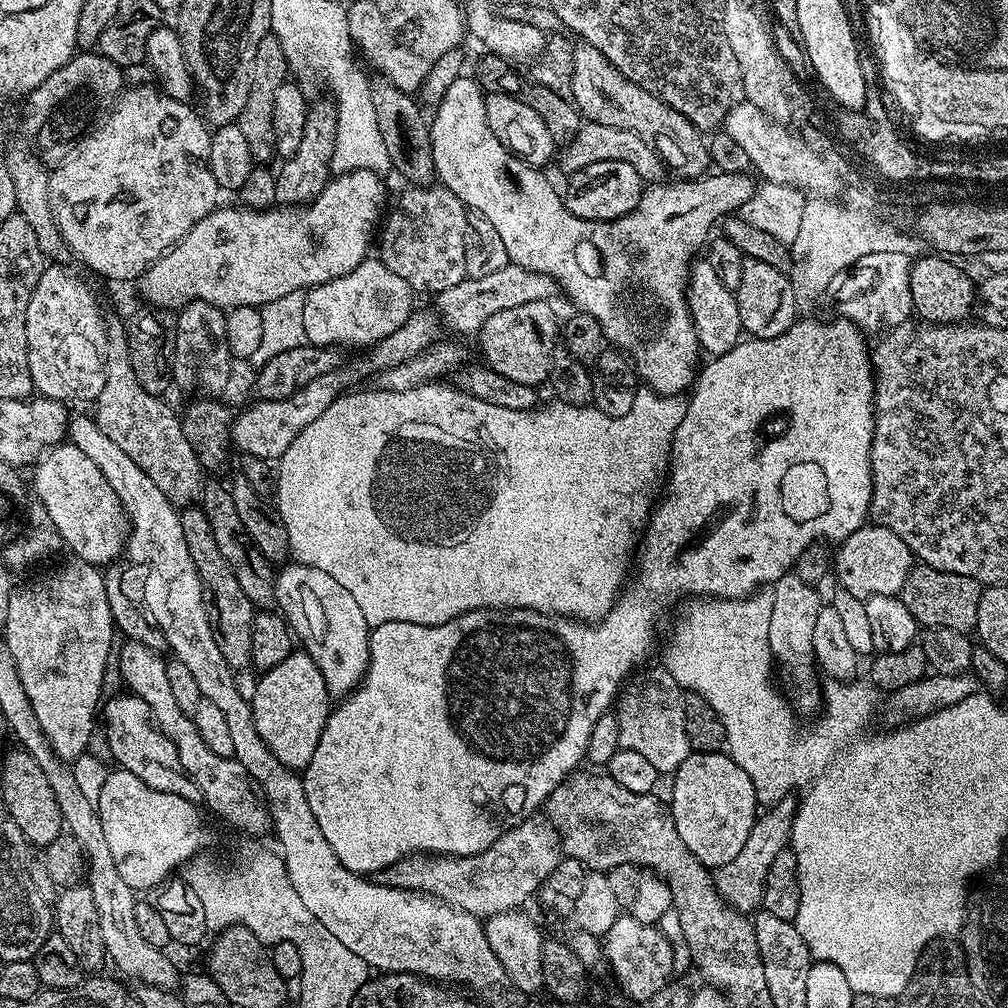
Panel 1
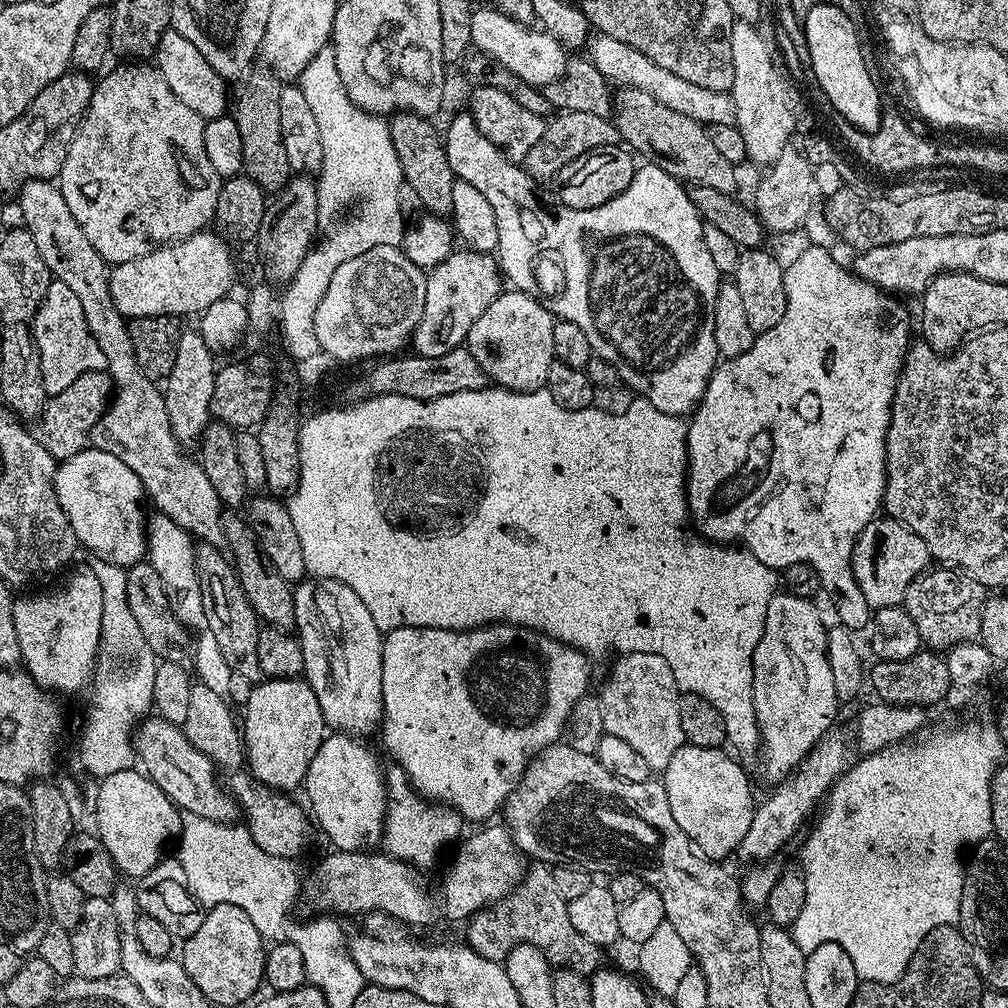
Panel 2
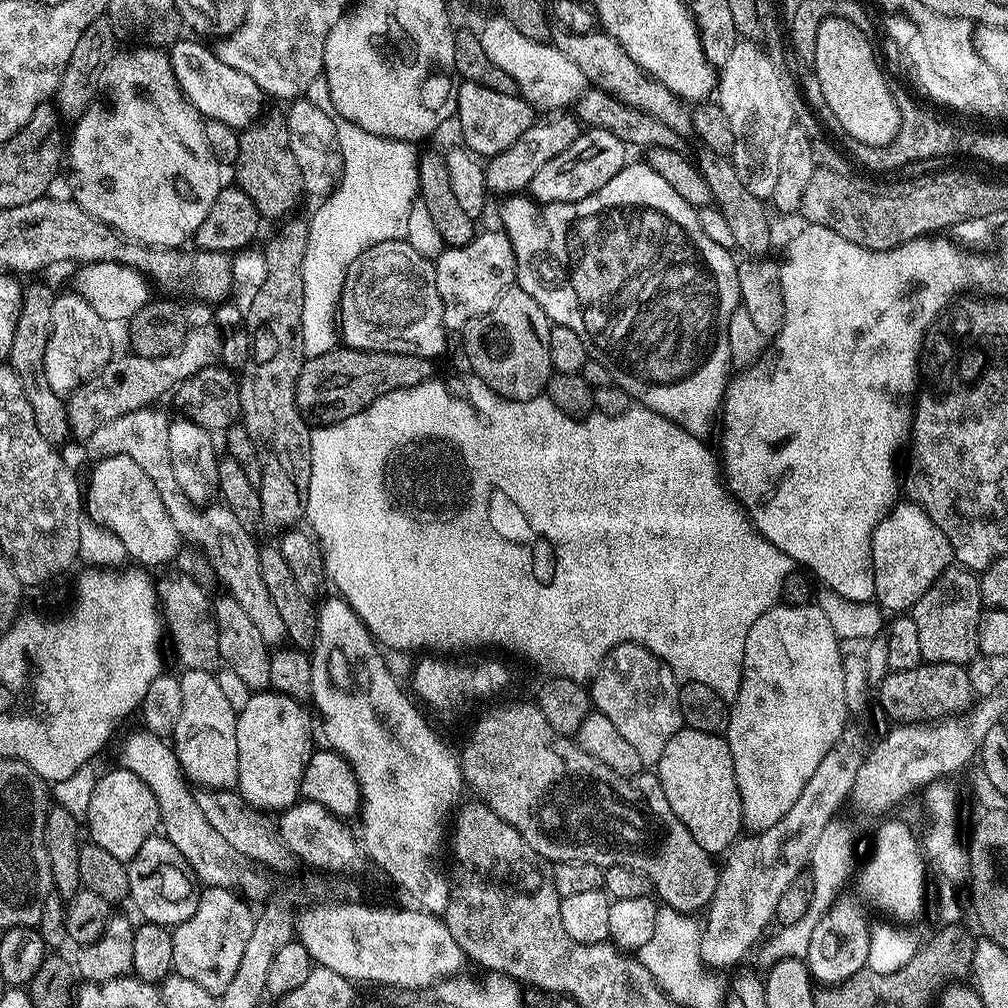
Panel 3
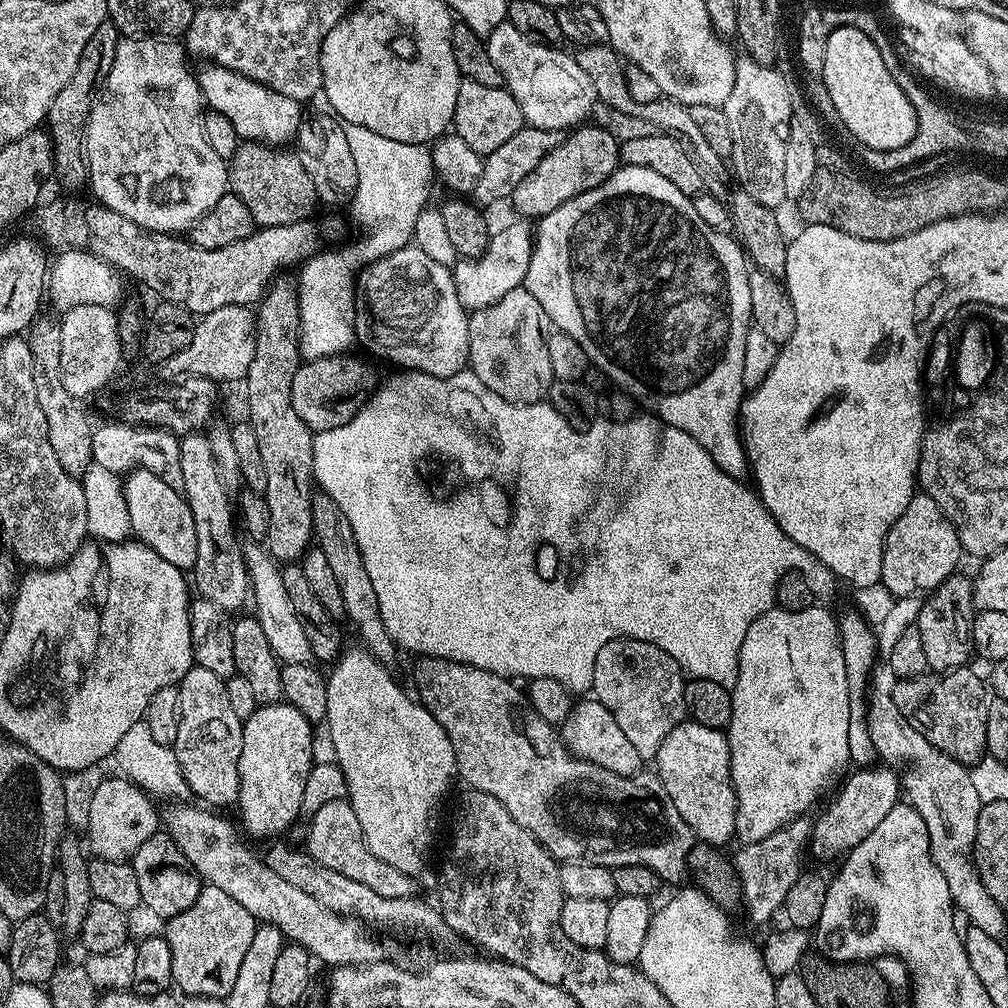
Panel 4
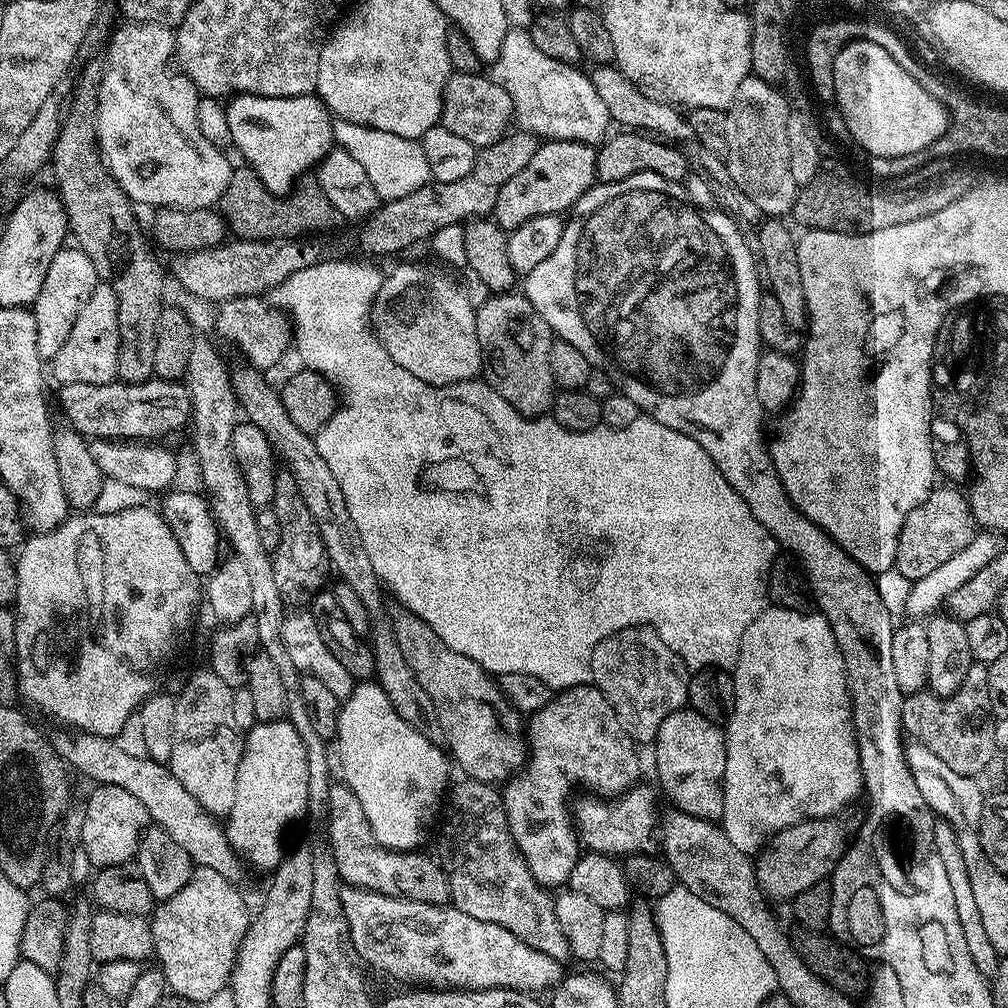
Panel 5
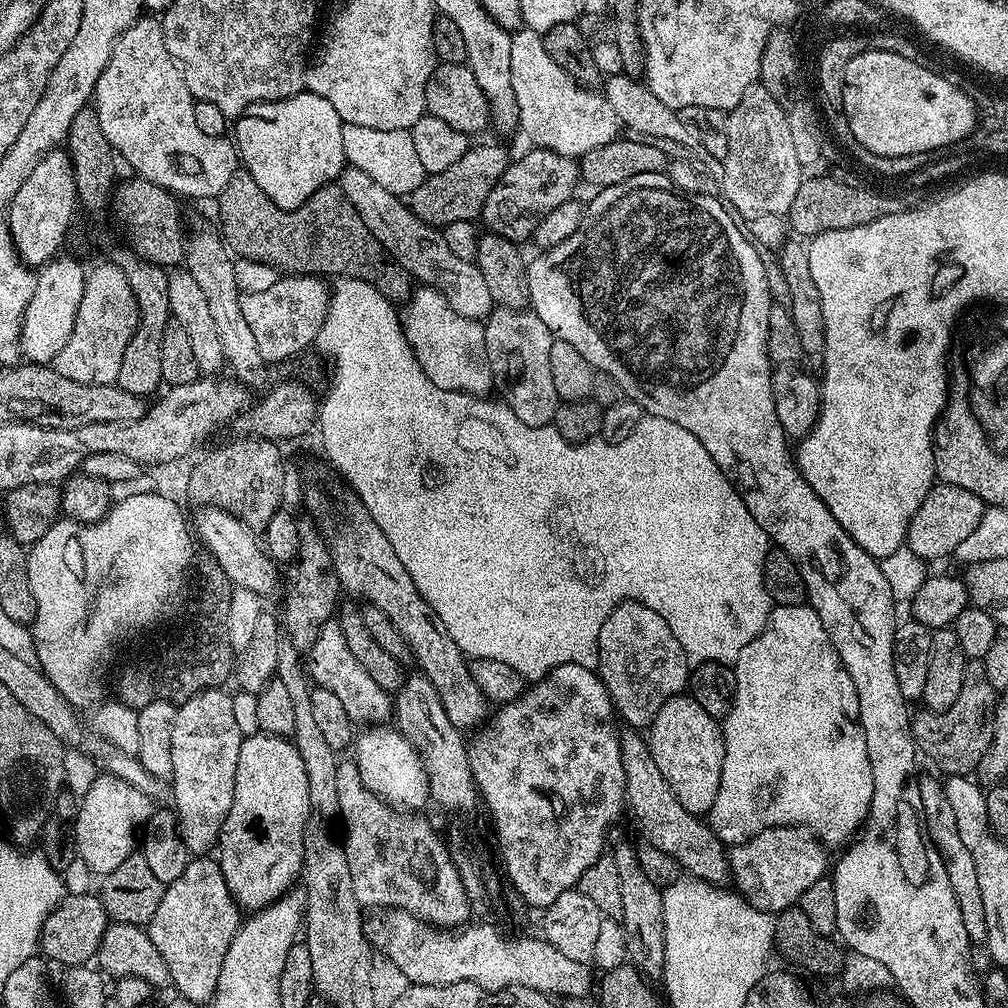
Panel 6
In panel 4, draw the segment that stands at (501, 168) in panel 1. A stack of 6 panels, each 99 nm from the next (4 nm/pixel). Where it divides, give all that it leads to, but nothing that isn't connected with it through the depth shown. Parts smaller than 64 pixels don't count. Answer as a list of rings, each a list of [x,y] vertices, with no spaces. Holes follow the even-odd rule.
[[[642,166],[617,167],[612,176],[606,178],[606,182],[602,182],[594,190],[586,190],[586,194],[578,194],[576,200],[558,206],[558,210],[539,217],[537,224],[534,228],[533,256],[530,258],[530,268],[524,284],[528,292],[538,298],[538,306],[542,306],[542,310],[546,310],[546,314],[552,319],[552,328],[570,334],[570,338],[574,338],[574,342],[578,342],[578,346],[586,350],[591,367],[604,371],[619,391],[639,398],[641,409],[678,430],[686,430],[686,434],[690,434],[690,438],[694,438],[694,442],[698,442],[702,450],[712,455],[720,469],[736,480],[743,481],[750,469],[740,434],[740,403],[746,395],[742,358],[746,358],[746,334],[752,324],[748,277],[750,261],[744,249],[729,233],[706,226],[706,222],[702,222],[701,216],[694,211],[692,197],[682,194],[682,190],[674,186],[674,182],[666,182],[662,174]]]

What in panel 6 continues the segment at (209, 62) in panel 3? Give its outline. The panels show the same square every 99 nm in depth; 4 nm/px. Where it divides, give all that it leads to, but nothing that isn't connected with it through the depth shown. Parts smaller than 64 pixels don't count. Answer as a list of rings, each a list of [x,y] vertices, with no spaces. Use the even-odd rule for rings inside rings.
[[[307,90],[285,100],[252,104],[234,120],[234,143],[239,163],[243,171],[248,172],[254,182],[258,182],[258,190],[262,190],[262,194],[266,194],[266,198],[270,198],[274,206],[282,210],[294,210],[306,203],[319,188],[329,187],[333,182],[339,181],[340,173],[346,167],[342,150],[344,126],[338,110],[334,110],[334,106],[326,102],[326,98],[318,98],[318,94]]]

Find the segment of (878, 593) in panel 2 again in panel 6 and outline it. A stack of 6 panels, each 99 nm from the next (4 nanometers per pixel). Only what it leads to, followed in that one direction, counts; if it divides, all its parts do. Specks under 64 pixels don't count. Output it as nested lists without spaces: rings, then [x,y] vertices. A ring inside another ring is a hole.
[[[933,483],[910,522],[906,547],[925,562],[940,560],[943,556],[951,557],[955,548],[977,529],[985,509],[984,500],[978,498],[978,494],[970,494],[970,490],[962,490],[962,486]]]

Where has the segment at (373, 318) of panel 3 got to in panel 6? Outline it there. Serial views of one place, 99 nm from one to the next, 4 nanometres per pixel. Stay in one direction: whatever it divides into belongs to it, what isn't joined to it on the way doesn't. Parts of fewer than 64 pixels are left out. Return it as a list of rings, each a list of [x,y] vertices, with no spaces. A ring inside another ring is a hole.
[[[427,286],[417,287],[403,308],[399,318],[404,337],[418,366],[422,366],[426,378],[430,378],[434,386],[471,396],[487,397],[493,391],[492,371],[481,321],[462,318],[462,314],[458,314],[458,310],[454,310],[454,306],[442,298],[438,289]]]

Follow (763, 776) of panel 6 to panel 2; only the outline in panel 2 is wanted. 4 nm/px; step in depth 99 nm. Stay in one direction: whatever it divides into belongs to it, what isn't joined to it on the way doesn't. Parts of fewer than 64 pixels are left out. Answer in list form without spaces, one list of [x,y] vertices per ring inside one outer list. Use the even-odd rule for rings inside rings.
[[[773,596],[766,610],[762,638],[754,650],[754,714],[760,731],[758,761],[761,774],[772,786],[788,779],[837,723],[838,701],[827,657],[828,633],[814,605],[812,600],[797,596]]]

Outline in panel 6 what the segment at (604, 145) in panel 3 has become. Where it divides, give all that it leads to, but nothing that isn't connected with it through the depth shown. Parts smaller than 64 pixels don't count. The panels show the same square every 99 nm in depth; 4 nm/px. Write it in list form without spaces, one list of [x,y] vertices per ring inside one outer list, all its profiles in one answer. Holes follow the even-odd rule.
[[[529,147],[525,156],[509,163],[507,170],[498,178],[482,213],[484,228],[513,242],[528,240],[546,214],[556,206],[573,199],[576,184],[581,183],[579,163],[571,156],[563,156],[545,148]]]

